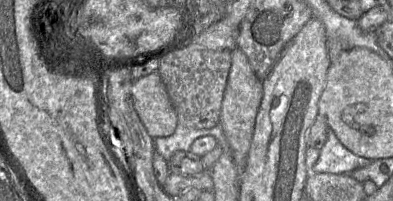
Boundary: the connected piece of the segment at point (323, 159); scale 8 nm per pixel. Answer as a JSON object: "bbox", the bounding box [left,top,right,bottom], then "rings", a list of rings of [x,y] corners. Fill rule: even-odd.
{"bbox":[312,128,374,173],"rings":[[[328,128],[327,140],[320,149],[320,155],[312,167],[312,172],[350,173],[372,161],[374,160],[359,156],[346,148],[337,138],[335,132]]]}

